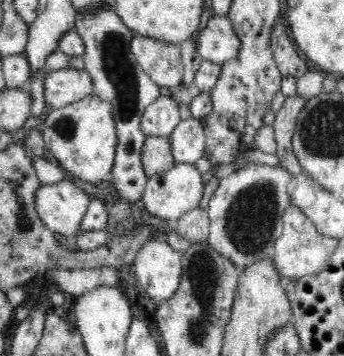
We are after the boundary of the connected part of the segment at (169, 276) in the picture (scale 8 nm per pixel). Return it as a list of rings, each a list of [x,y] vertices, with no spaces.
[[[146,242],[133,262],[136,284],[157,302],[170,300],[181,282],[181,258],[166,242]]]

